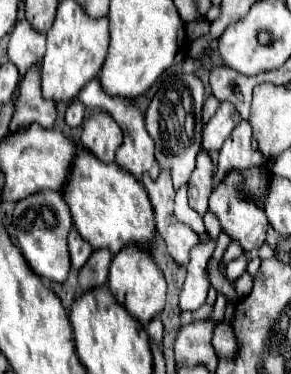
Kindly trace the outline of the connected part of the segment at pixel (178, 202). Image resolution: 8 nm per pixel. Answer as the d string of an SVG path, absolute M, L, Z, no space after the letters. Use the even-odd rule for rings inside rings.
M187 184L177 190L174 199L174 214L181 223L185 224L196 233L198 233L202 240L209 240L209 238L207 238L207 235L205 234L205 227L203 224L202 216L197 214L189 206L187 190Z

